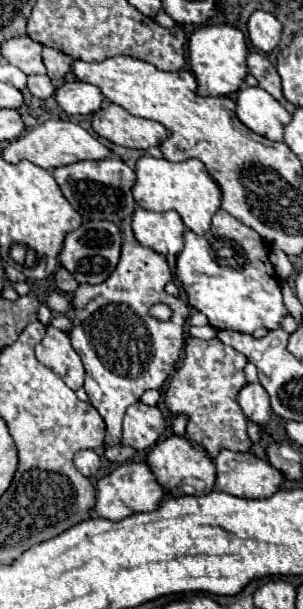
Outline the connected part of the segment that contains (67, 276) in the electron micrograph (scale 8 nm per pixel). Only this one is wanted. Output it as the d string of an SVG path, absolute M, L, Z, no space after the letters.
M63 267L57 269L57 273L55 273L55 281L57 281L59 289L65 291L65 293L73 293L75 287L77 287L75 277L71 277L71 273L67 273L67 269L63 269Z

